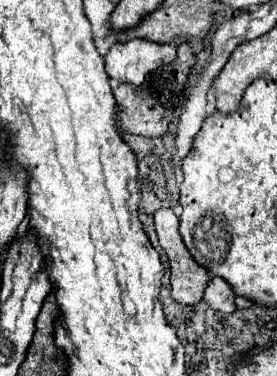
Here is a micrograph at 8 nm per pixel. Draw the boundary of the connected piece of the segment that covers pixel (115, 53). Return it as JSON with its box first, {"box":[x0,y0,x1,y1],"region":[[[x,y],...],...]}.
{"box":[105,38,177,84],"region":[[[133,38],[129,42],[117,42],[105,56],[105,70],[111,78],[129,84],[141,84],[147,74],[165,62],[177,58],[177,46],[157,44],[151,40]]]}

